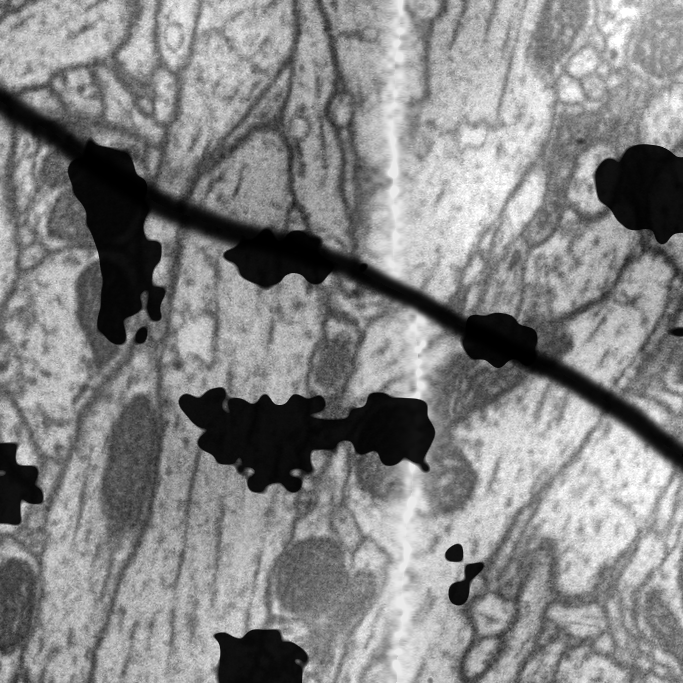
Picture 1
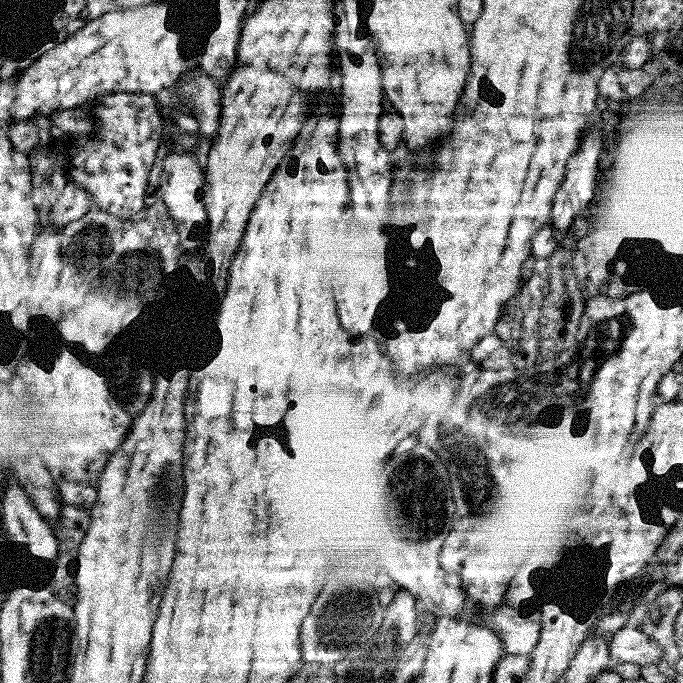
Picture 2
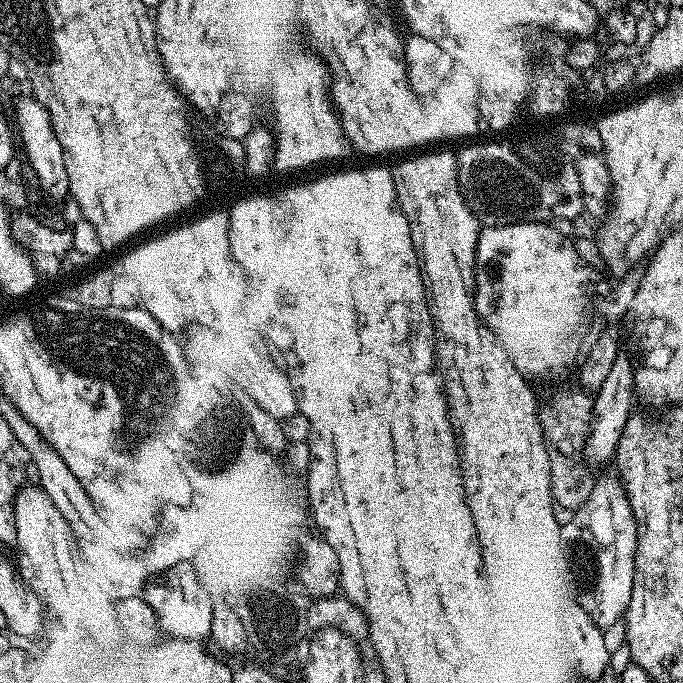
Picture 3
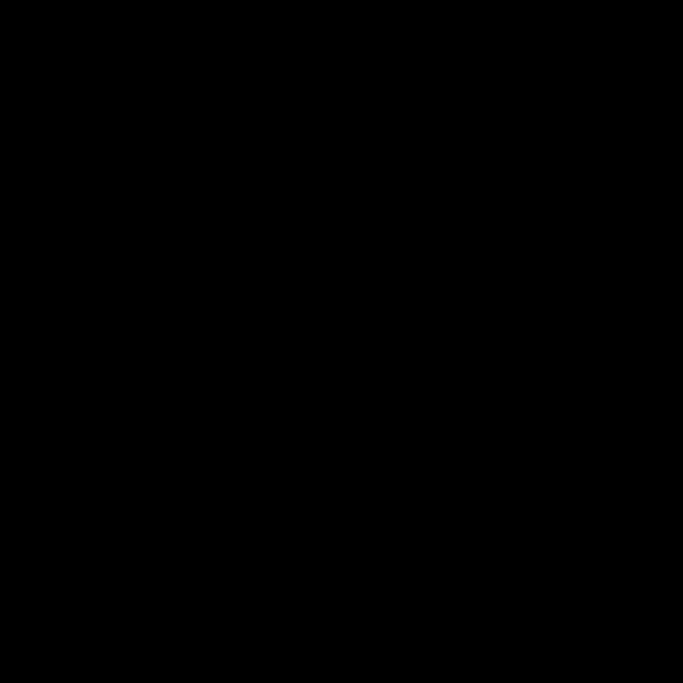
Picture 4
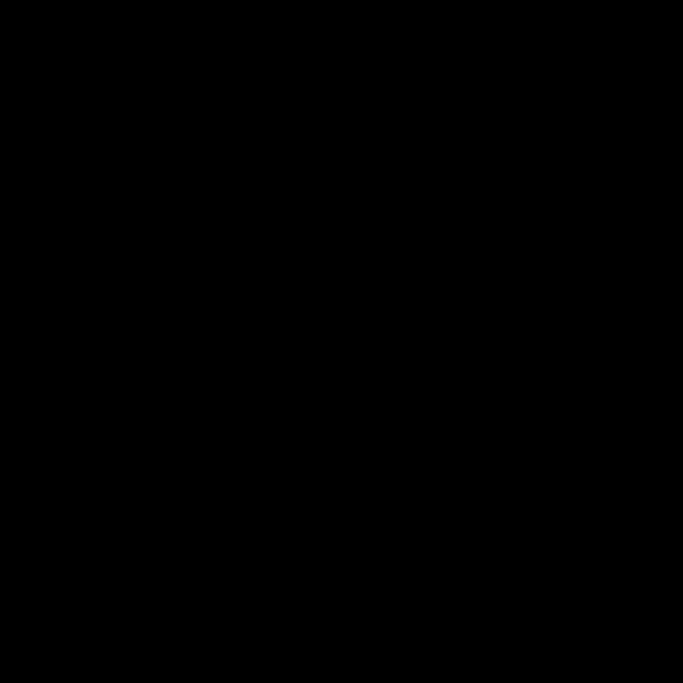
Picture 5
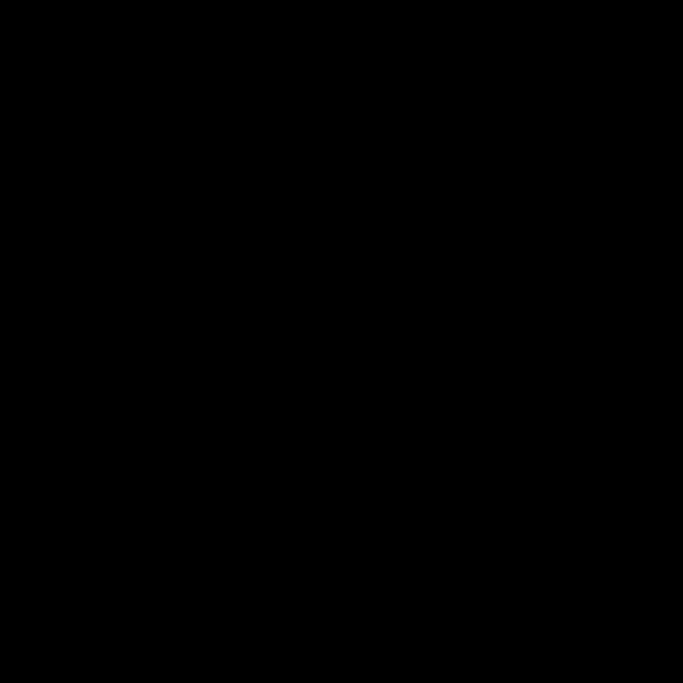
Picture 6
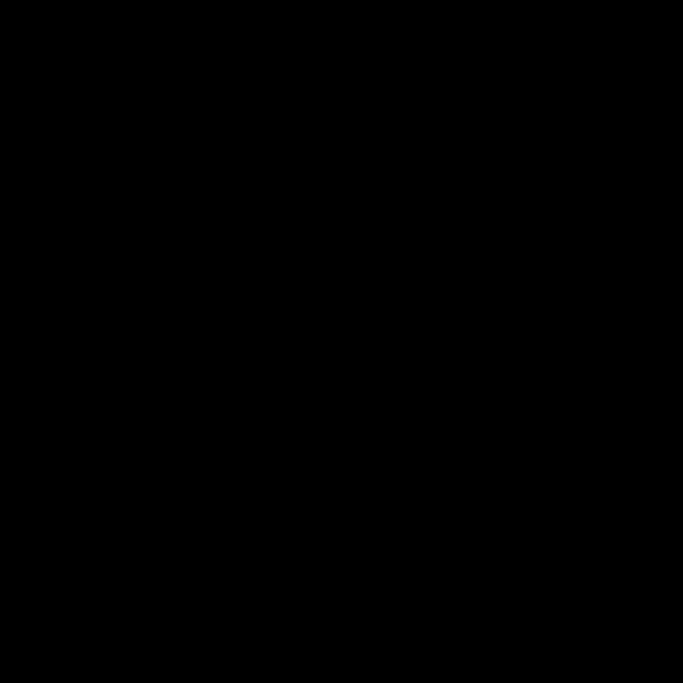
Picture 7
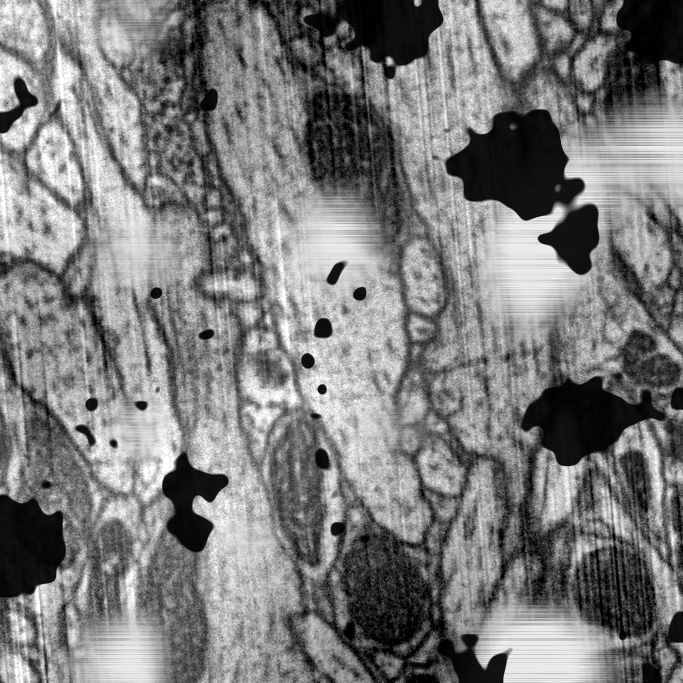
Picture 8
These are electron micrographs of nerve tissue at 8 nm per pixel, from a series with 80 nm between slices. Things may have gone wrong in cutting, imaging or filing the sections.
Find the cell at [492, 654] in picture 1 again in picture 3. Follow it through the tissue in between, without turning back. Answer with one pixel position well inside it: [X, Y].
[138, 620]

